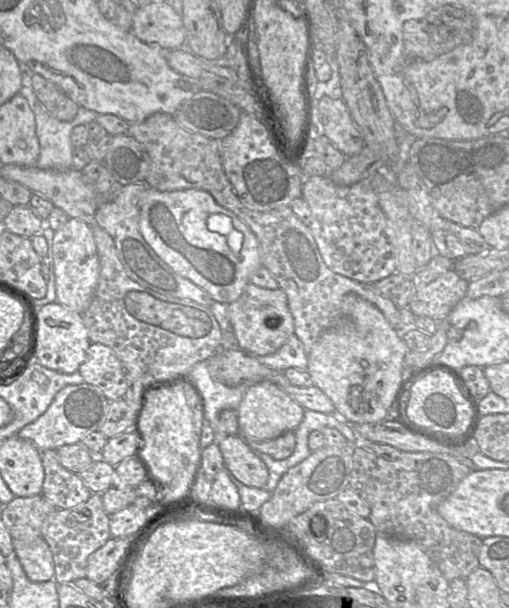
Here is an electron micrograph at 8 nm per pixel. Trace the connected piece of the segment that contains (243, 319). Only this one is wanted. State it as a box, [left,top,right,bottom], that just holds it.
[227,282,294,356]

